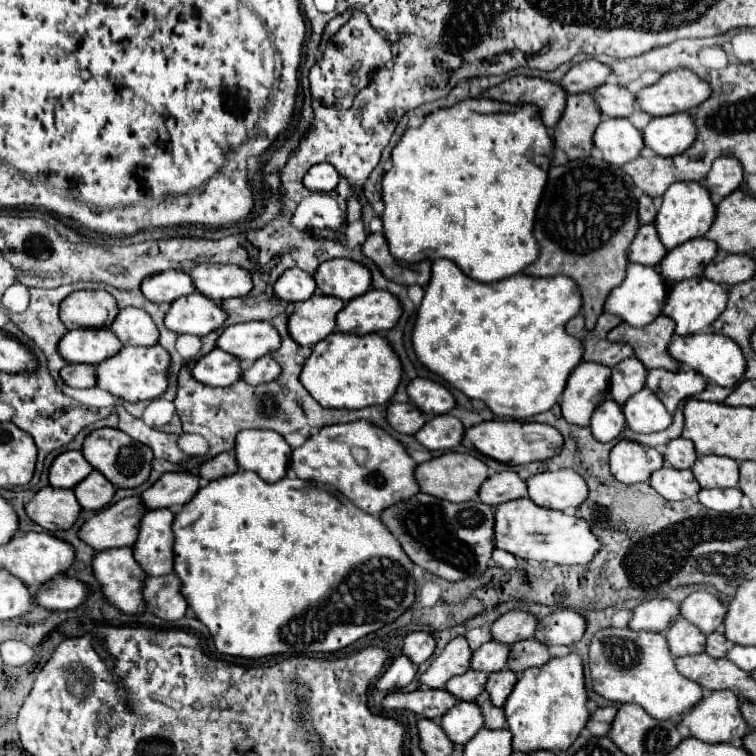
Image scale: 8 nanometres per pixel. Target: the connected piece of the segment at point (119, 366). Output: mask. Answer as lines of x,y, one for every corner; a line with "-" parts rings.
162,345
124,347
114,359
106,359
104,363
98,365
98,387
130,403
142,399
152,401
158,399
168,389
168,369
170,369
170,353

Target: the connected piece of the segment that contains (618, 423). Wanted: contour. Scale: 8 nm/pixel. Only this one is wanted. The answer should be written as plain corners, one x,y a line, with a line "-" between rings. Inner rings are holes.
606,399
592,415
590,423
592,435
598,441
612,441
626,429
626,417
622,411
622,405
618,405
614,399

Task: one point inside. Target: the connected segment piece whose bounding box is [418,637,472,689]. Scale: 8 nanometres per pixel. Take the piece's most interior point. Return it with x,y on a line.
455,659

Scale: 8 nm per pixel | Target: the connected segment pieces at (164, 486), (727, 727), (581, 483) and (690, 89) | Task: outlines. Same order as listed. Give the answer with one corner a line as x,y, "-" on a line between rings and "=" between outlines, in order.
188,471
164,473
150,489
142,493
142,501
148,509
182,507
200,489
200,477
=
710,691
682,715
680,725
688,727
692,737
706,743
736,743
748,731
738,705
732,691
=
574,469
544,471
528,477
528,497
540,507
578,513
584,499
588,499
586,481
=
676,69
660,77
658,83
636,93
638,107
654,117
682,113
698,107
712,95
710,85
690,69

